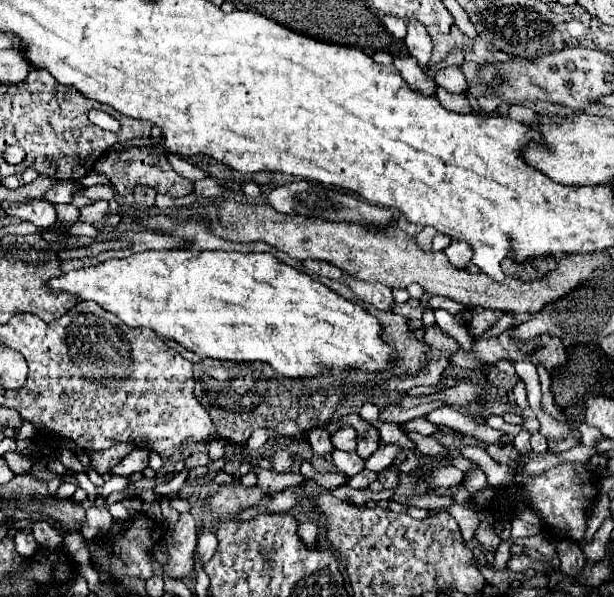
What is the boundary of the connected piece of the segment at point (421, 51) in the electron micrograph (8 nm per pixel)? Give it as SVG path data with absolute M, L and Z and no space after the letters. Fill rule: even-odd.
M407 19L407 37L405 37L405 45L409 49L409 53L419 61L421 67L427 67L429 59L431 59L431 37L427 33L427 29L415 19Z

